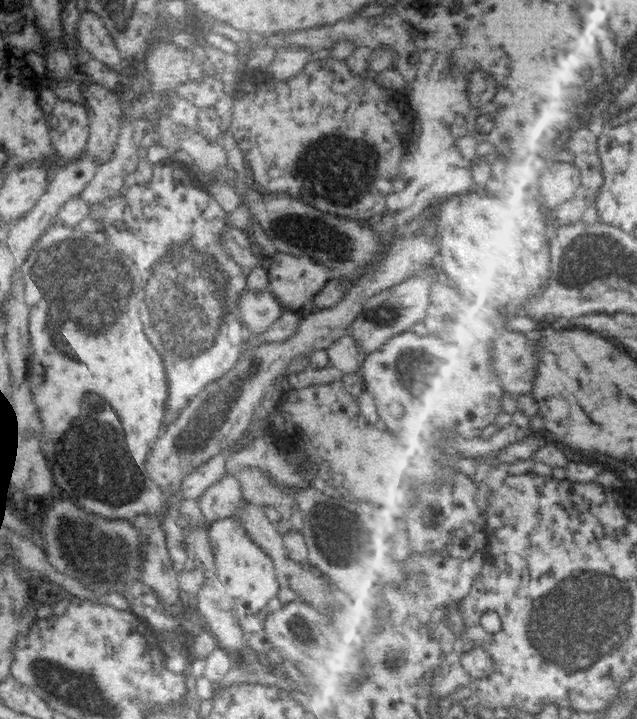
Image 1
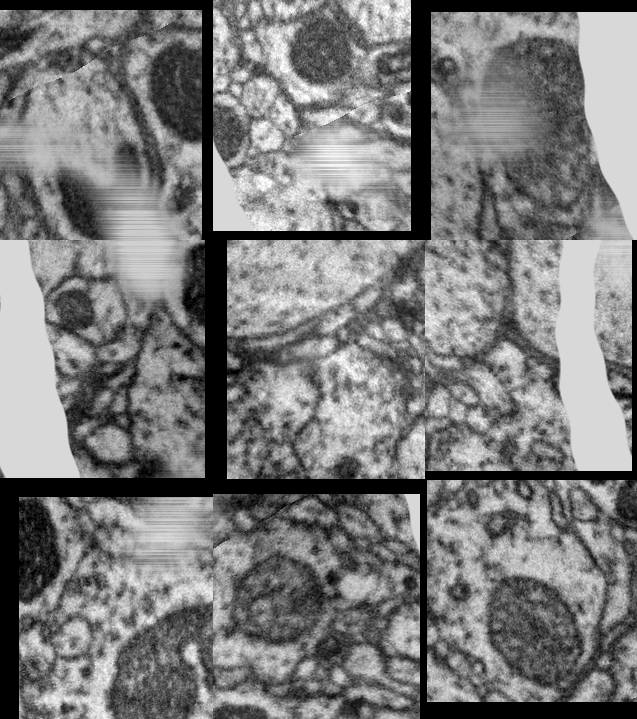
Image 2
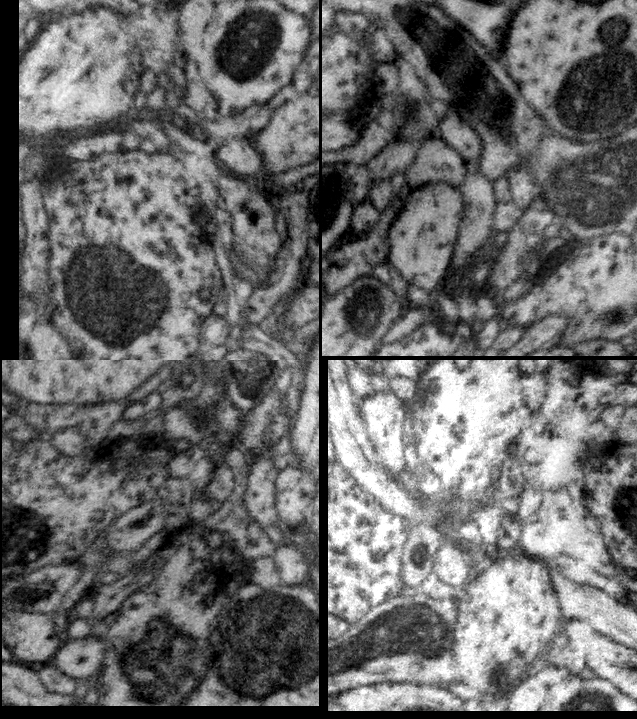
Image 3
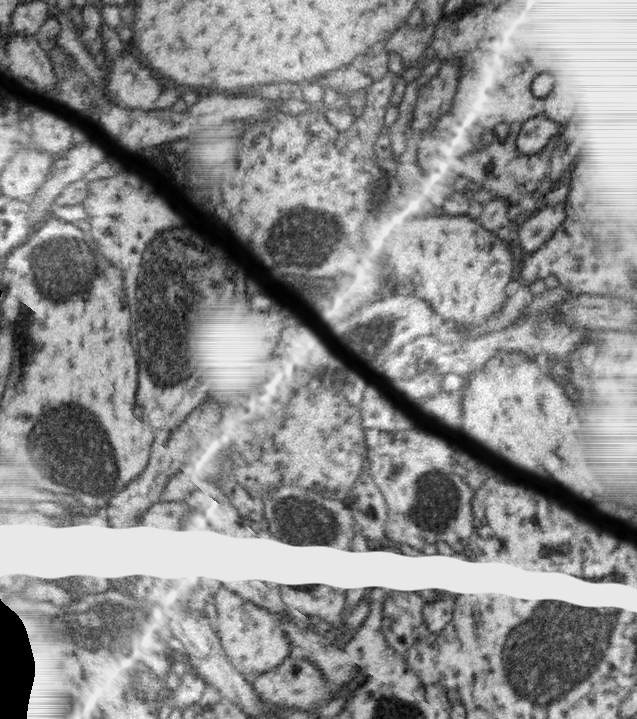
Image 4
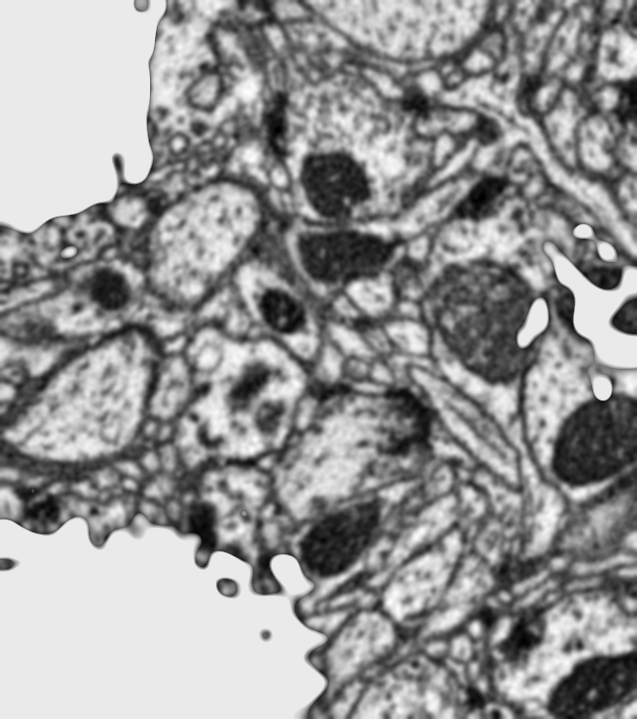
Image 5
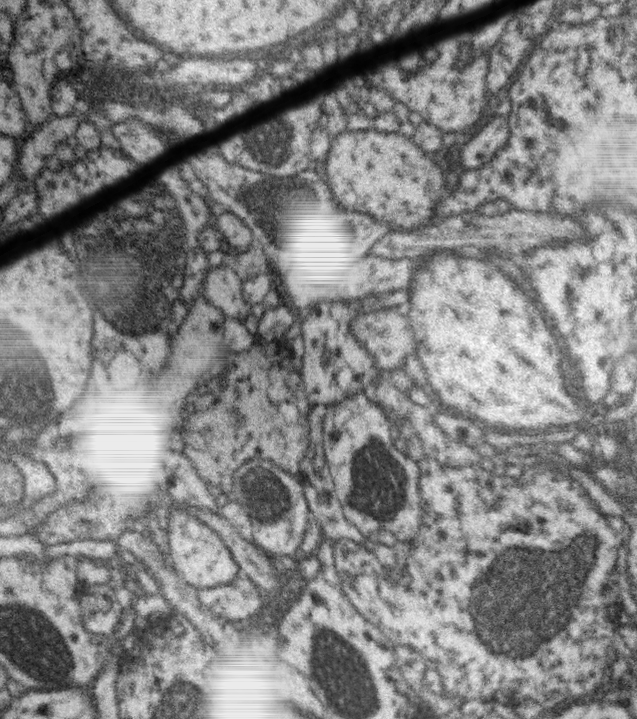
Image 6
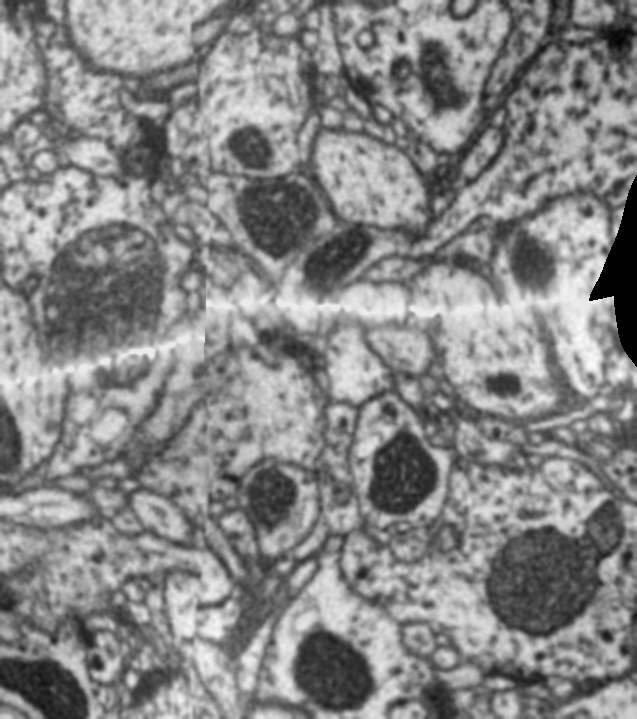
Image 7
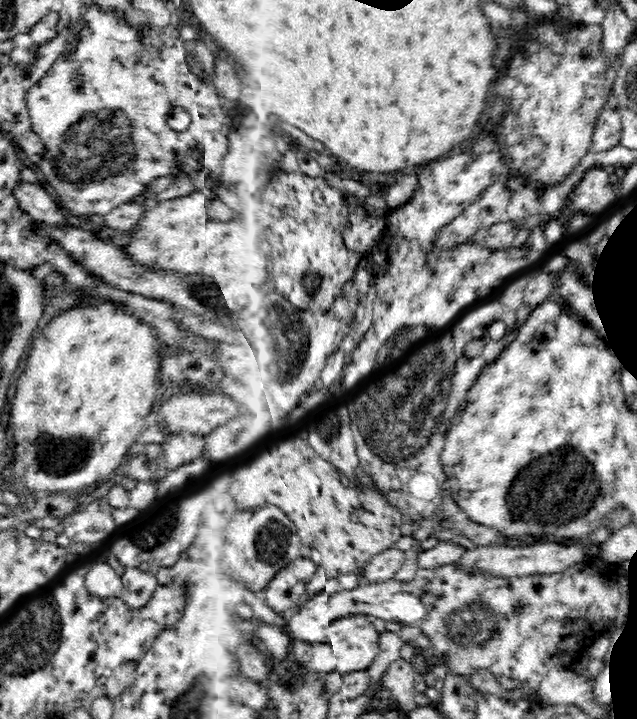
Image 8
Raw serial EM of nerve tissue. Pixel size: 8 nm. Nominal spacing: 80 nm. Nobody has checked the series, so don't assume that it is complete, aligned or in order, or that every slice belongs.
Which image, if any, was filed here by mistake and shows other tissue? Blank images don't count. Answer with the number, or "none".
none

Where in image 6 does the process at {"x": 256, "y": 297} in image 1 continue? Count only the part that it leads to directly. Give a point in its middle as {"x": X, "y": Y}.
{"x": 223, "y": 288}

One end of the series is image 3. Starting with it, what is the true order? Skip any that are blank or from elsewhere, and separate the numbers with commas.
3, 1, 5, 4, 6, 7, 8, 2

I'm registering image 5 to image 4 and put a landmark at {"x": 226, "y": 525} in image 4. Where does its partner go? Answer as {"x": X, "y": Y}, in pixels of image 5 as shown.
{"x": 457, "y": 511}

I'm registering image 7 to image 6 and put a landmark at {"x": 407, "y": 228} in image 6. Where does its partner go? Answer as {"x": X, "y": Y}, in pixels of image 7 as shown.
{"x": 411, "y": 250}

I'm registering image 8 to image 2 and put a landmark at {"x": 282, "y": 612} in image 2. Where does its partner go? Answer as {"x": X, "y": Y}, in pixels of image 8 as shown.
{"x": 465, "y": 632}

